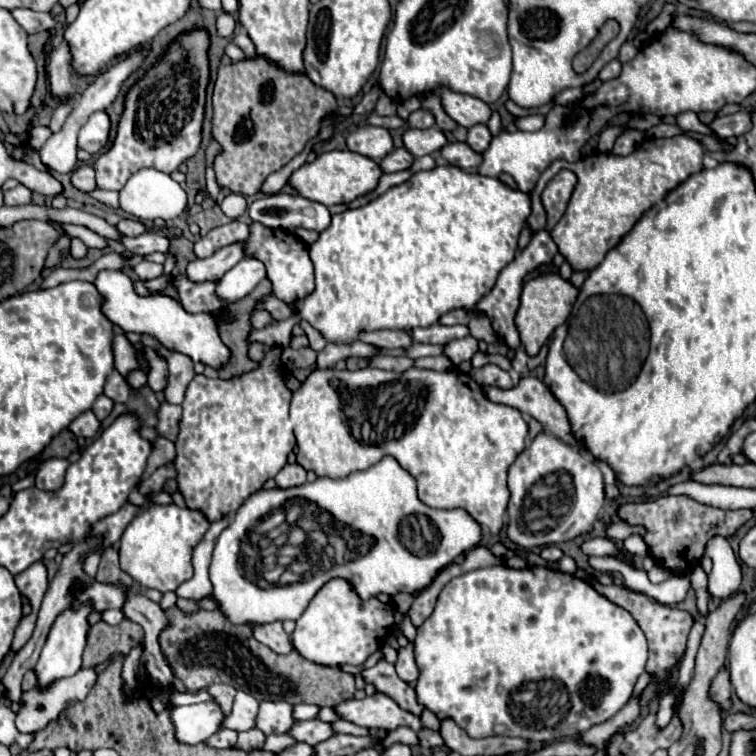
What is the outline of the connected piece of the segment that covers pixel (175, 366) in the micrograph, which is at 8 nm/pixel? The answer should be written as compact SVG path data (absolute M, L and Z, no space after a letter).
M173 352L169 362L169 386L165 390L165 400L169 404L181 404L187 384L193 380L193 360L181 352Z

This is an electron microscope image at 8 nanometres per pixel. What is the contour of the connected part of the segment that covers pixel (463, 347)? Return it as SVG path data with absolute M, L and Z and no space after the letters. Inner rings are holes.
M473 336L461 338L461 340L453 340L449 344L445 344L445 356L453 362L453 364L461 364L465 360L471 360L471 356L477 352L477 340Z

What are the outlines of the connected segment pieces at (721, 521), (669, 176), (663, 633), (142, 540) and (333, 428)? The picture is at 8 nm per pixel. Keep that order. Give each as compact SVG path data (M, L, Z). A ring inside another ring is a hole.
M661 496L651 502L639 502L639 504L625 504L619 508L619 516L629 524L641 524L647 528L647 534L643 536L649 554L653 560L667 570L675 570L679 574L691 572L693 564L697 564L703 556L705 544L709 538L721 534L721 536L733 536L737 530L753 516L751 510L719 510L713 506L699 504L687 496Z
M679 134L673 138L651 138L645 140L639 150L631 152L629 156L615 156L615 154L593 154L585 156L573 164L567 160L555 160L539 178L537 186L533 188L533 210L527 224L537 232L545 228L545 210L541 204L541 192L545 184L559 172L567 168L577 174L577 186L573 190L571 202L563 214L563 218L553 228L551 236L559 246L559 252L567 258L573 270L593 270L605 254L619 244L619 240L635 226L635 222L667 192L677 188L683 180L691 174L703 170L703 144L687 134Z
M577 568L575 576L583 578L585 582L589 582L601 596L605 596L613 604L625 608L635 618L635 622L639 624L639 628L643 630L643 634L645 634L645 638L649 642L649 660L647 660L645 672L651 674L651 676L659 676L661 678L661 682L657 684L657 698L669 694L673 690L673 684L669 680L671 678L671 668L683 660L685 646L687 646L687 636L689 636L691 626L693 626L693 616L689 612L685 612L685 610L677 610L677 608L669 608L669 606L657 604L655 600L647 598L645 594L633 592L633 590L629 590L625 586L603 586L597 580L593 580L593 576L585 568Z
M151 504L125 528L119 540L119 566L145 588L155 588L159 592L177 590L179 584L193 576L193 548L201 542L207 528L209 520L199 510L179 508L175 504Z
M361 368L355 372L349 370L313 370L309 378L303 382L303 386L293 392L291 400L291 412L289 412L293 424L295 424L295 436L297 436L297 464L303 466L305 470L315 472L317 476L329 476L329 478L345 478L347 474L355 470L367 470L369 466L377 464L383 456L393 456L415 480L417 480L417 490L419 490L419 500L427 504L429 508L465 508L481 526L487 526L493 534L497 534L503 528L503 516L507 510L509 502L509 488L507 488L507 470L515 462L515 456L525 448L527 442L527 422L523 420L521 412L505 406L505 404L495 404L487 400L483 388L465 372L459 370L447 370L447 372L435 372L435 370L421 370L421 368L409 368L401 374L397 372L387 372L379 368Z

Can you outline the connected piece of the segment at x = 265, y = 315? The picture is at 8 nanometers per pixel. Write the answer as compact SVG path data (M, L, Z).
M255 308L251 312L251 328L265 328L273 322L273 316L267 312L267 310L259 310Z

